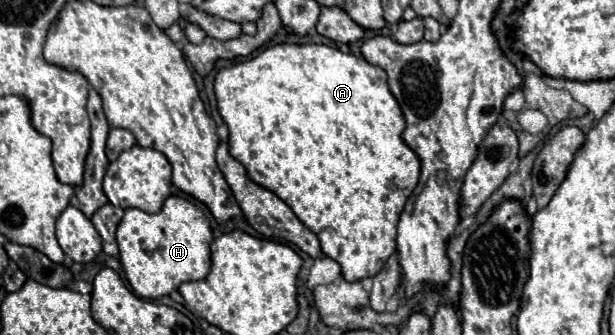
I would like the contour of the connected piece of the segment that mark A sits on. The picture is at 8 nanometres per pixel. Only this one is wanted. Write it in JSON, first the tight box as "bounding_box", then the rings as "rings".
{"bounding_box":[214,45,420,281],"rings":[[[274,45],[248,61],[220,69],[216,75],[216,81],[214,81],[214,91],[218,97],[220,115],[230,129],[230,139],[228,139],[230,155],[246,167],[248,177],[254,183],[276,193],[284,203],[290,205],[294,215],[312,233],[316,233],[322,253],[340,263],[344,279],[362,281],[366,277],[374,277],[376,271],[380,271],[380,267],[384,267],[384,263],[388,261],[388,255],[392,255],[392,251],[396,251],[396,223],[398,223],[404,203],[410,197],[410,193],[414,191],[414,187],[418,183],[418,175],[420,175],[420,159],[402,139],[406,121],[404,121],[404,113],[402,113],[400,105],[396,103],[394,95],[388,89],[386,73],[380,67],[370,65],[366,59],[346,55],[346,53],[338,51],[336,47],[328,47],[328,45]]]}

